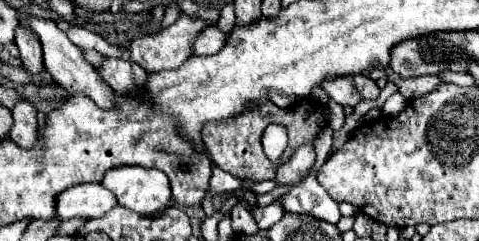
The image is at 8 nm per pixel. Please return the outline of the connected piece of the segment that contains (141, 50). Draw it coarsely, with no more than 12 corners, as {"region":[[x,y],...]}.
{"region":[[179,16],[129,46],[149,74],[177,70],[209,22]]}

